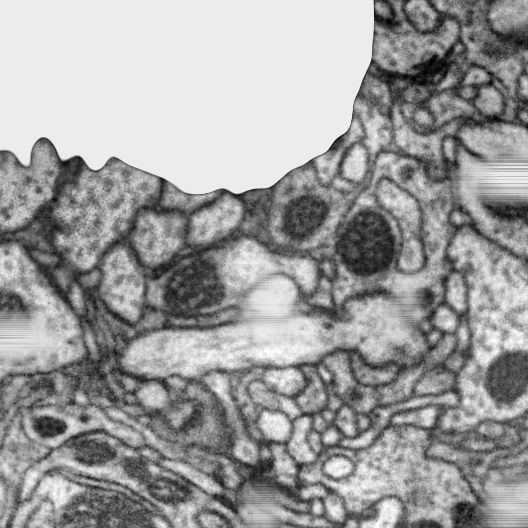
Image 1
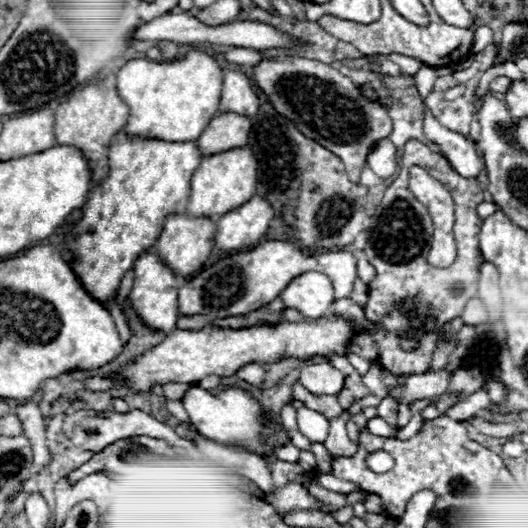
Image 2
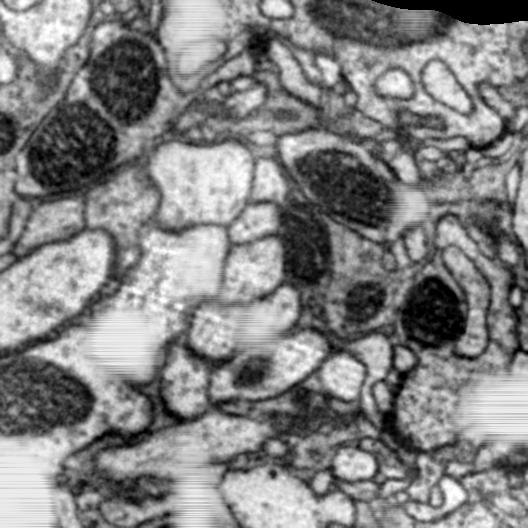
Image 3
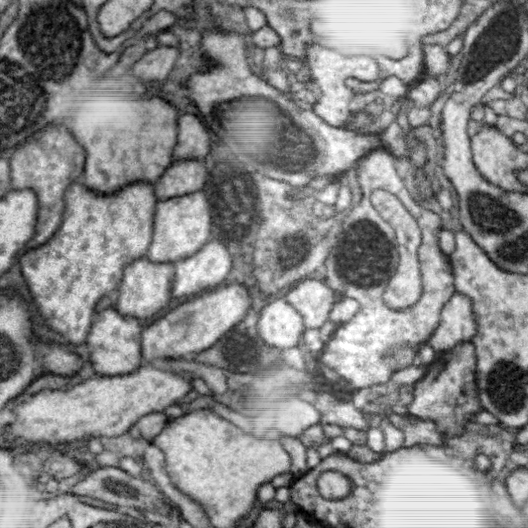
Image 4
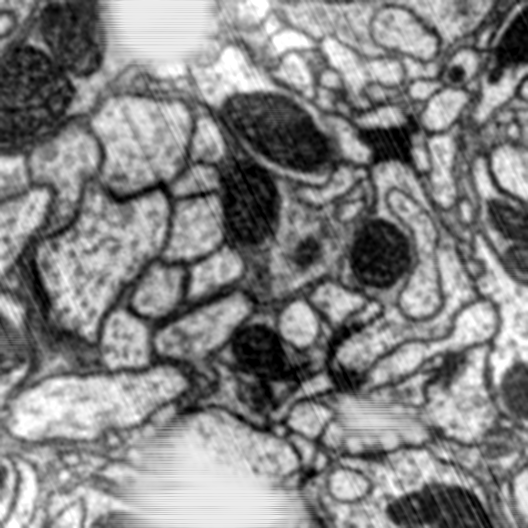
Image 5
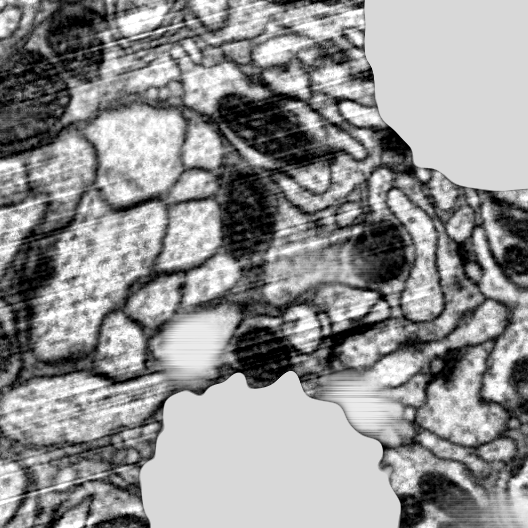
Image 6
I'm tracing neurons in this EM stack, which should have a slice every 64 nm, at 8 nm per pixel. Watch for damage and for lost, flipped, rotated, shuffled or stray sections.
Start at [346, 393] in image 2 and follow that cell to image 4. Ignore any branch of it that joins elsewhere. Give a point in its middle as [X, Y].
[345, 414]

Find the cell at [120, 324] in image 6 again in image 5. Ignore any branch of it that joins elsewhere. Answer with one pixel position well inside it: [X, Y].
[126, 341]

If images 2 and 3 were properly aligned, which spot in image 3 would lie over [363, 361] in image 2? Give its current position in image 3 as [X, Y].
[394, 444]

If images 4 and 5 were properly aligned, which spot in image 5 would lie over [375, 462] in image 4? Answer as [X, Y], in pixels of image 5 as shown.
[386, 463]

